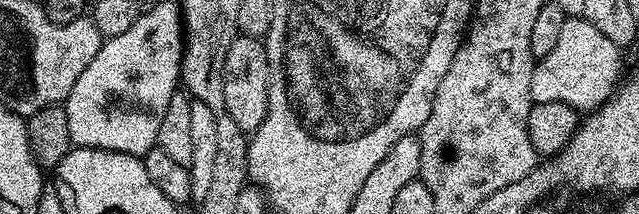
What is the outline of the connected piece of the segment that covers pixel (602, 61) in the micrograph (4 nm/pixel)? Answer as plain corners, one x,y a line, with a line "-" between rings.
569,17
563,24
558,42
549,55
538,58
531,76
531,100
541,103
569,103
580,111
594,111
605,104
621,81
621,46
601,35
593,23
581,17

